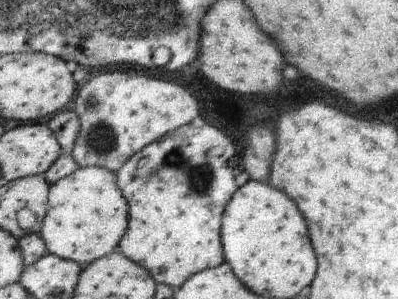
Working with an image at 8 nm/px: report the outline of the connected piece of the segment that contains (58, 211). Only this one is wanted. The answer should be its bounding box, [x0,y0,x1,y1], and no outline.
[40,167,131,267]

